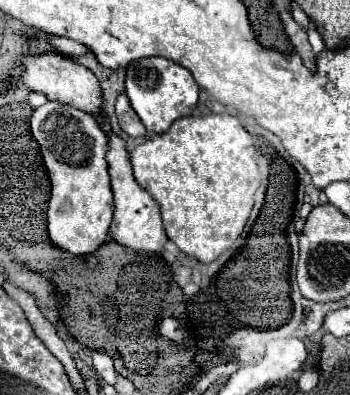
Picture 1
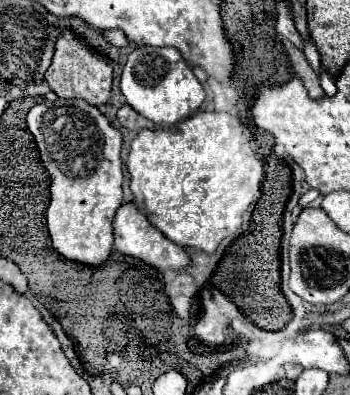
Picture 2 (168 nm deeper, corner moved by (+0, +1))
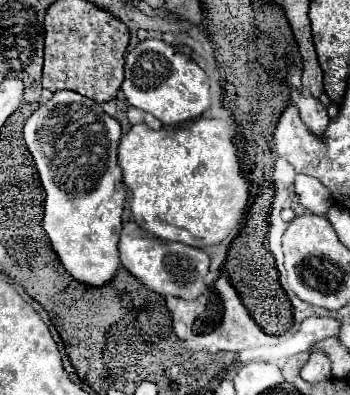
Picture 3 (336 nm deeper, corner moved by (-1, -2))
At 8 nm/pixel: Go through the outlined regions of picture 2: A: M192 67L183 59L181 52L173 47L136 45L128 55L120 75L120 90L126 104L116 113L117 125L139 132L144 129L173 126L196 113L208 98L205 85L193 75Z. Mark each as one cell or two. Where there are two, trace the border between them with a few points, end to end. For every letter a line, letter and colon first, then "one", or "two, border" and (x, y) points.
A: two, border (126, 104), (148, 117), (157, 126)

